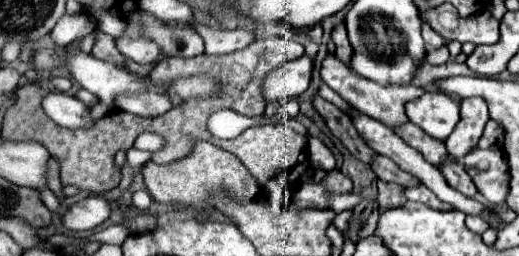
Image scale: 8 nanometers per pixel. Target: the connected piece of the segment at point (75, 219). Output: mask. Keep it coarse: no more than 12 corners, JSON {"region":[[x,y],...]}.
{"region":[[91,194],[65,212],[73,232],[93,230],[111,214],[103,194]]}

